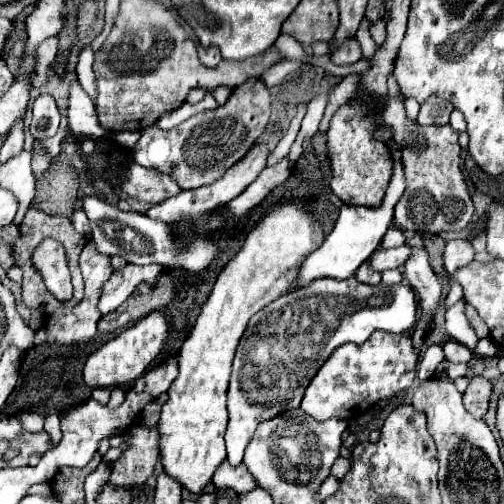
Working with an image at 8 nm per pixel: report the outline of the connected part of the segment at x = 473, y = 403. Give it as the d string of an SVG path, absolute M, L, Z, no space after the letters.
M470 377L470 383L464 391L464 407L476 419L482 419L488 409L488 399L492 393L492 383L484 377Z

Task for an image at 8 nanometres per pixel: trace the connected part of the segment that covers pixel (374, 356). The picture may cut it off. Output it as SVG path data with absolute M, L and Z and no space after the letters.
M374 331L362 345L348 343L326 359L306 387L300 407L316 421L326 421L330 417L356 419L374 407L378 399L394 397L408 389L416 379L416 361L418 357L414 355L408 333L388 335L388 331Z

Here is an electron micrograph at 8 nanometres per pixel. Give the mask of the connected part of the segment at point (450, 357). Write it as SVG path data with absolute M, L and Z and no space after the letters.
M450 339L450 341L444 343L444 357L450 363L468 363L474 355L472 355L472 351L466 345Z

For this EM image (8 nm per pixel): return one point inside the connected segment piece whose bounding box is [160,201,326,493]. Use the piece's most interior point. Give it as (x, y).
(194, 418)

